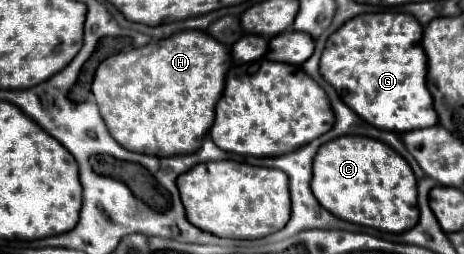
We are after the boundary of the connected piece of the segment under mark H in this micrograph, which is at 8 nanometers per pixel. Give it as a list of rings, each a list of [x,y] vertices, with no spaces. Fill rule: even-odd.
[[[181,31],[167,39],[151,41],[145,47],[107,57],[95,71],[95,101],[109,133],[125,149],[155,157],[191,153],[201,147],[203,137],[213,125],[215,105],[221,97],[229,67],[231,53],[227,47],[223,47],[223,43],[211,39],[207,31]]]

